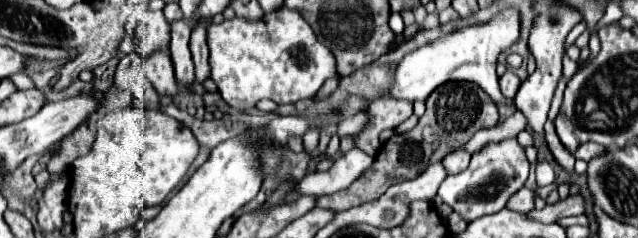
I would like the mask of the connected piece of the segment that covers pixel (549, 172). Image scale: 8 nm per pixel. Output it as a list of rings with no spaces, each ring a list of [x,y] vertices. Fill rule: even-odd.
[[[546,158],[540,160],[538,166],[536,166],[536,182],[538,182],[538,186],[548,186],[554,180],[556,180],[556,174],[554,174],[554,168],[550,166],[550,162]]]

